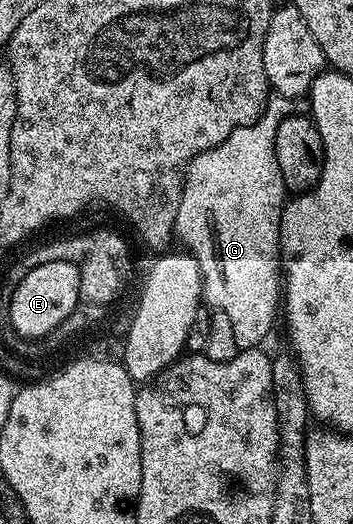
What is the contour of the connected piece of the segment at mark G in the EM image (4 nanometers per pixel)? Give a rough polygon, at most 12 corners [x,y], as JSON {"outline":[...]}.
{"outline":[[287,98],[196,155],[174,232],[239,350],[280,313]]}

